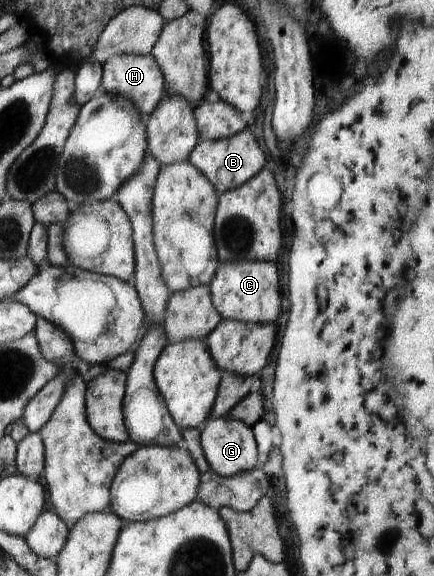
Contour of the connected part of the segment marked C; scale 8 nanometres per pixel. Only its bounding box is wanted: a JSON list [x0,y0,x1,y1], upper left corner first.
[208,262,281,323]

